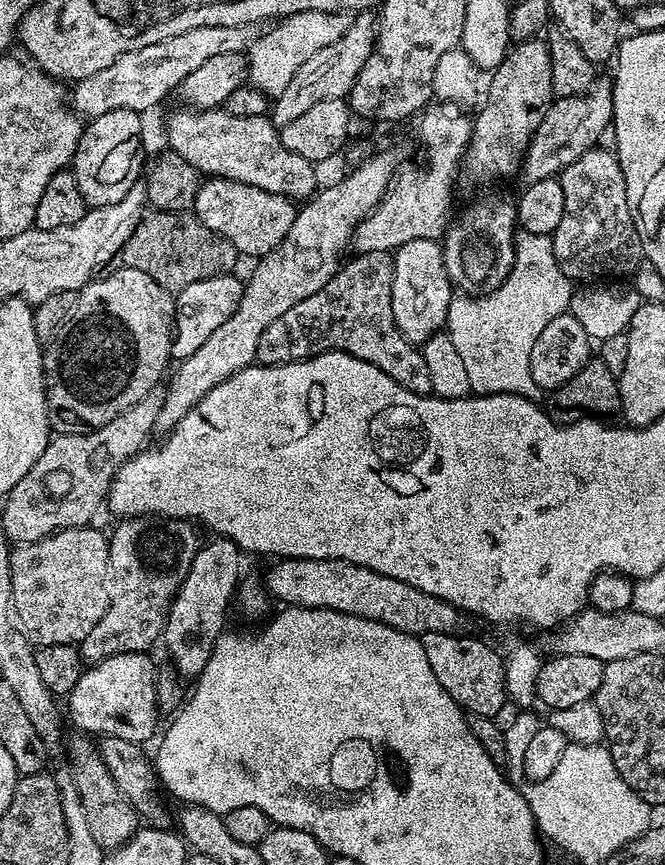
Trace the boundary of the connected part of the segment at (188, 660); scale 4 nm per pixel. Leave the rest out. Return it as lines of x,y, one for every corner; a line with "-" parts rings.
212,538
209,544
208,541
201,543
194,554
194,562
190,564
190,570
178,594
171,601
168,620
162,633
162,644
168,647
168,656
181,677
199,676
206,662
210,662
210,654
214,650
216,639
226,628
224,619
228,616
228,607
234,604
234,597
242,580
240,559
242,559
240,547
232,540
223,538

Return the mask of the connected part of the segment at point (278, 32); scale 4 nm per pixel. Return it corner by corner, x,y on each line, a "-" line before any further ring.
299,12
273,23
269,32
264,32
261,36
259,33
246,49
251,87
262,90
270,98
280,96
282,90
290,86
290,78
298,74
298,66
302,66
310,54
318,54
322,46
338,42
338,38
346,34
350,25
352,16
347,12

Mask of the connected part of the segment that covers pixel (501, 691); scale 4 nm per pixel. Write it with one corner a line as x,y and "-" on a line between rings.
426,632
420,637
426,650
426,662
434,670
434,678
442,682
442,690
454,698
454,702
465,713
474,716
496,717
498,710
508,700
508,689
504,682
505,657
500,656
484,640
472,636
460,636
450,632

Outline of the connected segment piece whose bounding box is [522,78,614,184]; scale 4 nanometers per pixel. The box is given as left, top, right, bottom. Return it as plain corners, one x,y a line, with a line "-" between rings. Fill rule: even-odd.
596,78
587,92
572,97
553,99
552,105
546,110
546,118
538,126
528,144
528,150
522,161
522,176
528,184
538,182
547,176
556,176
563,172
570,162
582,158
582,154
601,143
600,135
609,131
613,123
611,79

